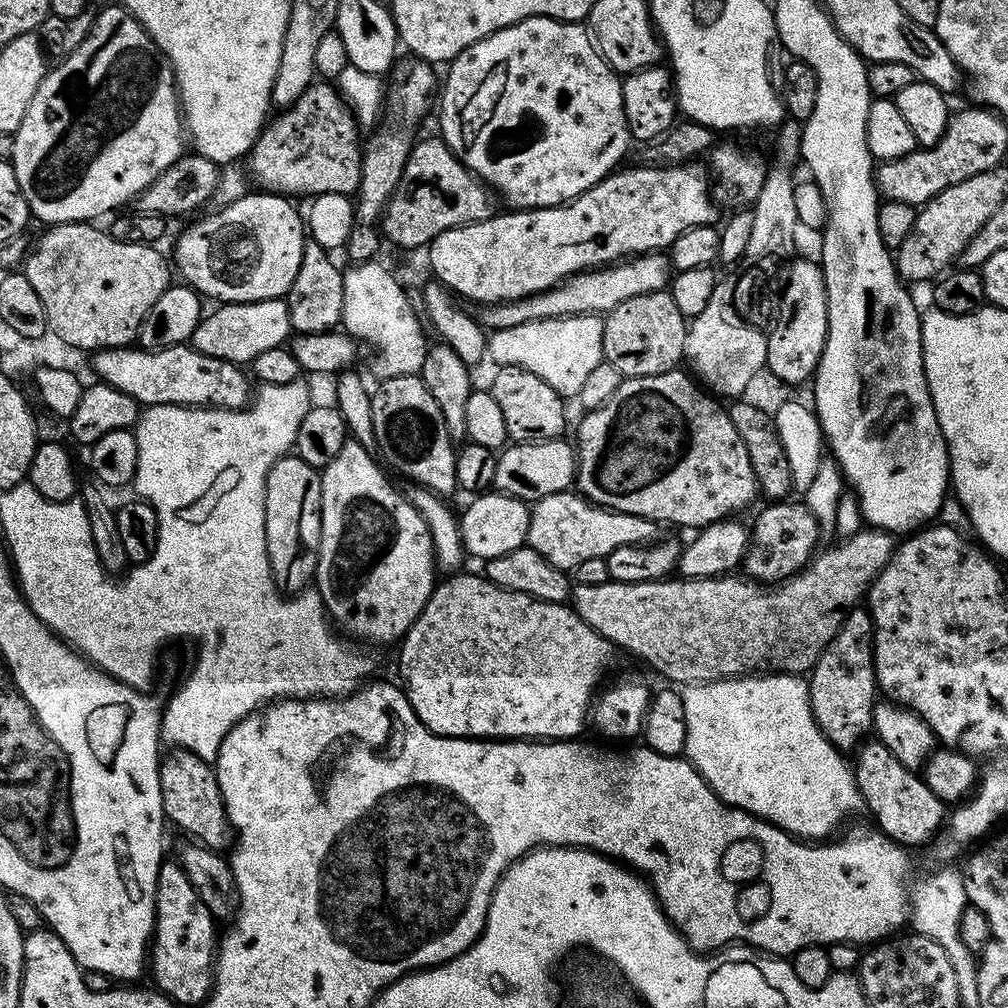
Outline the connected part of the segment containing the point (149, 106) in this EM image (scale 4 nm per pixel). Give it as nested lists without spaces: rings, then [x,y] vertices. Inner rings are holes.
[[[112,2],[109,8],[99,9],[96,12],[96,21],[92,24],[90,34],[70,58],[59,61],[56,68],[47,73],[43,82],[38,86],[30,106],[26,110],[26,118],[22,118],[22,126],[14,134],[12,142],[12,155],[10,163],[14,174],[18,178],[18,186],[28,203],[29,213],[40,220],[45,220],[45,225],[75,224],[77,222],[92,222],[95,216],[104,216],[115,213],[115,208],[120,208],[124,203],[131,201],[145,186],[154,182],[162,170],[166,170],[175,160],[180,159],[186,152],[186,125],[182,119],[180,102],[176,94],[176,76],[168,59],[162,50],[150,38],[150,34],[137,22],[130,13],[121,8],[119,3]]]

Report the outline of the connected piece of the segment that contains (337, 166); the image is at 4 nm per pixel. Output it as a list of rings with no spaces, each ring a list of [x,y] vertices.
[[[313,82],[308,89],[292,104],[287,105],[276,117],[265,123],[260,136],[252,145],[246,157],[247,175],[257,189],[275,192],[289,198],[296,196],[321,196],[327,192],[351,197],[360,186],[360,166],[362,163],[361,125],[356,119],[347,100],[339,87],[332,82]]]

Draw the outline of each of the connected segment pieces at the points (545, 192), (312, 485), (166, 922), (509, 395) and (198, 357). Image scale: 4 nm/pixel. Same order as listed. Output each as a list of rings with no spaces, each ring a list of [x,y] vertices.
[[[531,16],[530,18],[526,18],[525,20],[518,21],[514,26],[506,26],[502,30],[498,30],[494,34],[490,34],[486,38],[482,38],[478,42],[474,42],[474,46],[470,46],[466,50],[462,50],[462,54],[458,54],[456,59],[451,61],[447,65],[448,68],[448,77],[443,77],[442,80],[442,91],[438,96],[438,108],[440,104],[440,129],[438,129],[439,135],[446,142],[446,146],[450,146],[450,150],[453,154],[459,158],[460,161],[470,171],[479,176],[481,180],[484,181],[485,184],[488,185],[489,189],[497,197],[500,196],[505,200],[507,207],[512,210],[551,210],[554,206],[558,206],[559,204],[568,204],[574,198],[578,198],[583,194],[586,190],[590,190],[597,184],[598,182],[602,182],[605,180],[607,176],[612,175],[613,172],[617,171],[620,159],[623,158],[624,155],[628,152],[628,144],[631,145],[633,143],[632,135],[630,134],[630,130],[628,129],[628,123],[626,122],[626,110],[622,106],[622,80],[617,73],[612,71],[612,68],[609,64],[606,63],[604,57],[600,55],[596,50],[595,43],[590,35],[589,29],[585,27],[583,23],[580,22],[569,22],[567,20],[555,20],[554,18],[550,18],[549,16]]]
[[[295,454],[280,457],[266,478],[264,517],[266,546],[276,585],[285,593],[299,594],[313,583],[320,543],[321,473]]]
[[[161,863],[156,883],[156,926],[152,929],[150,941],[150,976],[157,989],[169,998],[184,996],[188,1004],[203,1005],[208,999],[214,975],[214,949],[218,944],[218,927],[212,912],[198,898],[194,886],[190,886],[190,878],[181,870],[179,863]]]
[[[521,365],[497,367],[492,376],[490,391],[494,402],[502,410],[502,418],[506,422],[509,441],[538,442],[539,440],[555,440],[564,433],[564,404],[562,397],[537,374],[531,373]]]
[[[191,343],[175,344],[165,348],[101,348],[91,357],[91,364],[100,382],[122,390],[122,394],[130,394],[130,398],[134,398],[141,406],[177,404],[183,408],[242,408],[250,400],[249,377],[241,365],[210,358],[210,354],[202,354],[192,347]]]

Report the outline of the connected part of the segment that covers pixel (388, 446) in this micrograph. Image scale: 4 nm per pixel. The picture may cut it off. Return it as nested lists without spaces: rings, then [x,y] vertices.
[[[419,375],[386,377],[381,379],[376,385],[377,388],[371,393],[373,430],[376,439],[376,447],[379,455],[384,455],[383,463],[393,468],[396,472],[401,472],[404,476],[409,476],[413,485],[420,485],[428,488],[441,498],[448,498],[453,491],[457,491],[456,482],[456,453],[452,436],[446,430],[446,418],[442,418],[442,410],[438,410],[438,402],[430,395],[430,390],[419,378]]]

